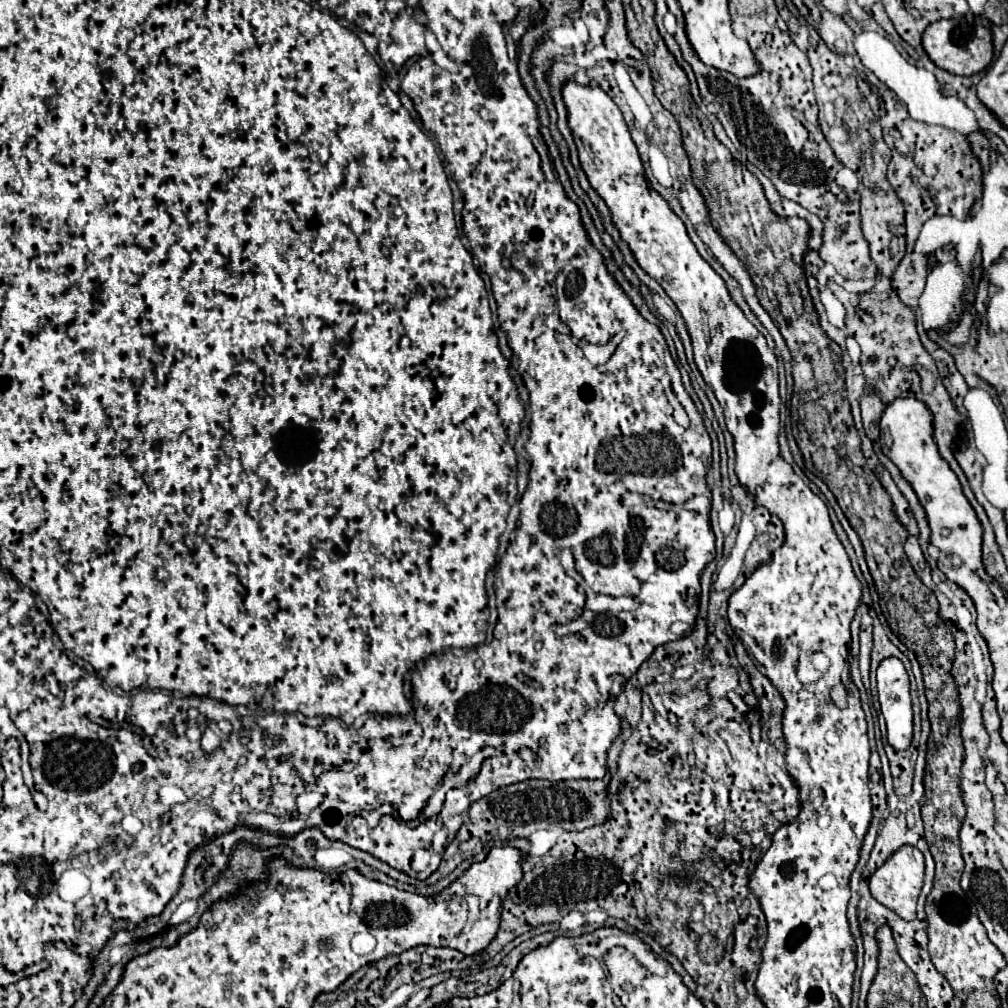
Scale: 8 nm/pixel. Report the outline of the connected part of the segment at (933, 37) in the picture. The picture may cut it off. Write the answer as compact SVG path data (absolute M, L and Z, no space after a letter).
M968 16L954 18L954 20L938 20L930 24L924 30L922 46L938 68L952 72L956 76L974 76L982 72L990 64L994 54L990 30L984 24L980 24L976 18L968 18Z

